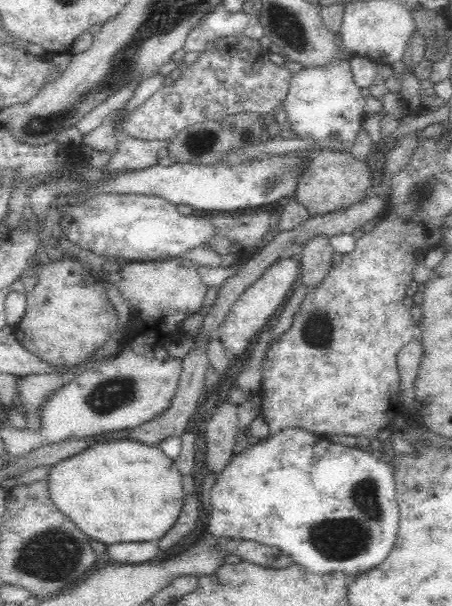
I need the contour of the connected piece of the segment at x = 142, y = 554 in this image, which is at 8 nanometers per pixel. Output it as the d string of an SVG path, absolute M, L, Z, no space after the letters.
M157 540L155 541L132 541L127 543L107 544L106 553L115 559L117 564L142 564L149 562L149 559L157 557L161 551Z

